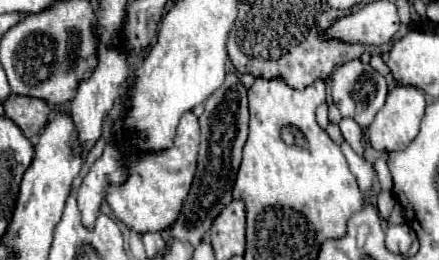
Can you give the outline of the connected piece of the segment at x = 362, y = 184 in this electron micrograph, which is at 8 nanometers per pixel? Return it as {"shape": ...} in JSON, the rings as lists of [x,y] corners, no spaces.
{"shape":[[[345,140],[341,142],[341,152],[345,154],[345,158],[347,158],[347,162],[349,162],[349,168],[351,168],[351,172],[355,174],[355,178],[357,178],[357,182],[359,182],[359,188],[361,188],[363,192],[369,192],[371,186],[373,186],[373,178],[375,178],[373,166],[371,166],[367,160],[363,160],[361,156],[357,156]]]}

